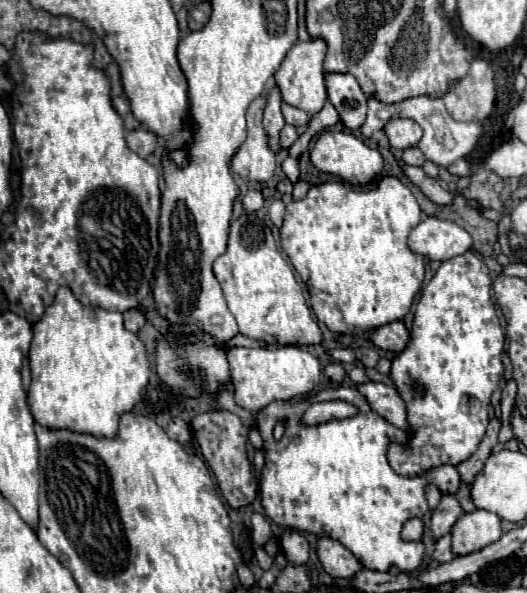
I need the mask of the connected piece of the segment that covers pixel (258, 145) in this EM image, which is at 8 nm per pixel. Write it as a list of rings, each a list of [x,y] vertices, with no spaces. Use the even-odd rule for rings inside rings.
[[[266,95],[252,101],[246,113],[248,137],[230,161],[230,169],[248,181],[264,183],[274,175],[274,153],[268,147],[266,133],[262,129],[262,111],[266,105]]]

